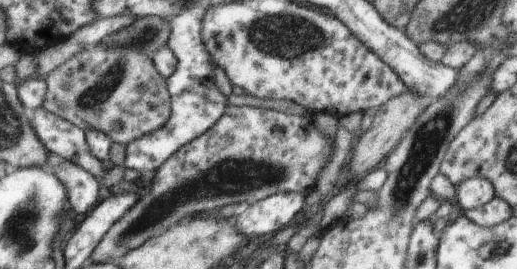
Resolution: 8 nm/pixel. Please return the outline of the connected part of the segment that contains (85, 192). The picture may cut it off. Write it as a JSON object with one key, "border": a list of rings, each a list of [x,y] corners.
{"border":[[[48,152],[47,167],[60,178],[68,190],[68,202],[73,217],[77,220],[84,218],[89,209],[99,200],[101,188],[100,179],[87,172],[82,166],[67,160],[61,155]]]}

